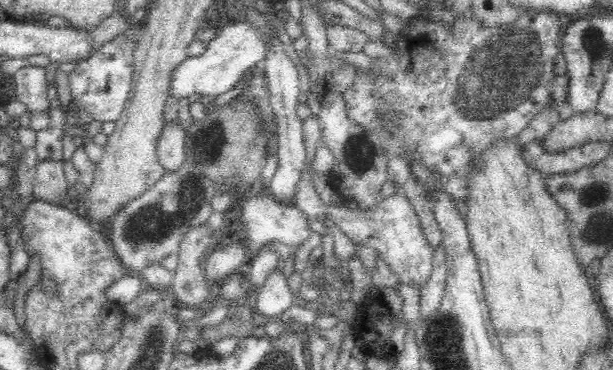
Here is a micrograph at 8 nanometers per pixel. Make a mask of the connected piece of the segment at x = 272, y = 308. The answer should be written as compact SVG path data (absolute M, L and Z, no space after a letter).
M275 266L275 270L267 276L264 285L254 295L256 297L255 311L264 319L279 317L298 301L296 293L287 284L285 272L278 266Z

